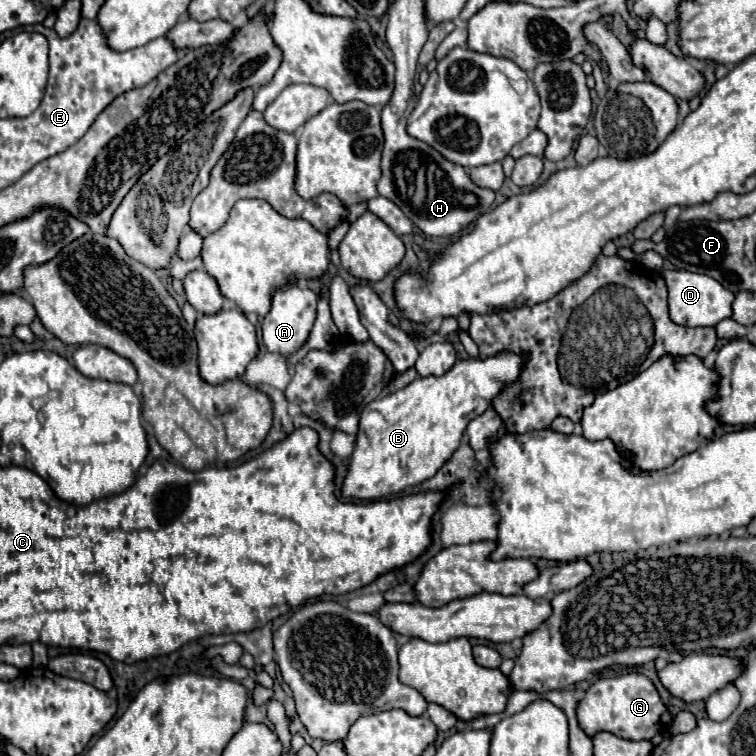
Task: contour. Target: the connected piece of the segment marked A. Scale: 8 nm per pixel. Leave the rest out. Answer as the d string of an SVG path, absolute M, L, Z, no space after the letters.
M290 283L276 291L276 295L272 297L272 309L262 321L264 345L270 353L292 355L308 341L310 329L316 319L316 301L316 295L302 283Z

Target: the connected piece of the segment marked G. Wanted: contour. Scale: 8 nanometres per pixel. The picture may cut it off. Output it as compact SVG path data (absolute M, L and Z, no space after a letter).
M626 673L610 679L598 679L578 705L580 727L594 737L598 731L610 731L622 739L642 741L668 729L672 715L662 703L654 683L642 673Z

